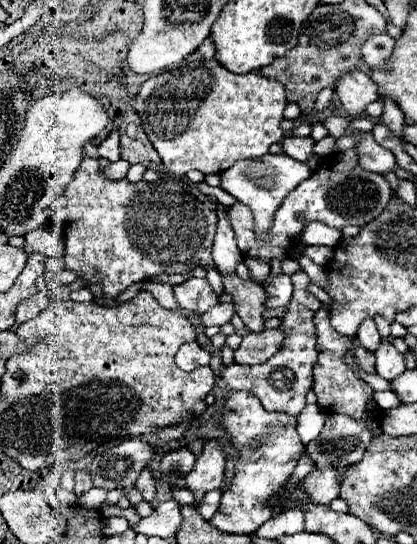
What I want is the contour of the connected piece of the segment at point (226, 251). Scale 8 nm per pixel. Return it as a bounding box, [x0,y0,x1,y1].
[212,204,242,276]

